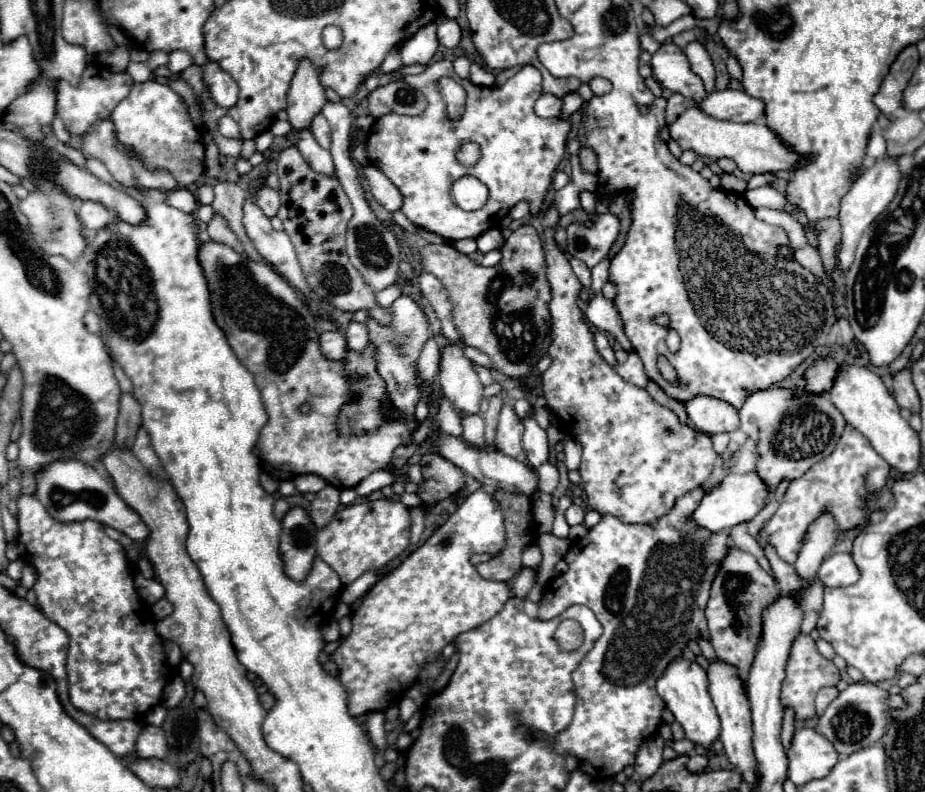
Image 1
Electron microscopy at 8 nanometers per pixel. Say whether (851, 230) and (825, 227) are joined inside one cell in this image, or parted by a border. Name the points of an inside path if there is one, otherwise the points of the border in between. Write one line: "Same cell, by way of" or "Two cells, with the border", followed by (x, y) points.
Two cells, with the border (836, 273), (835, 266), (837, 266), (837, 246), (841, 241), (842, 234), (841, 225), (838, 218)

